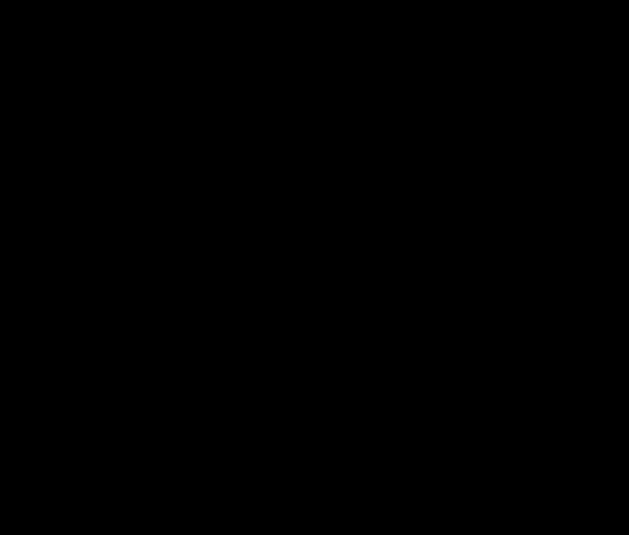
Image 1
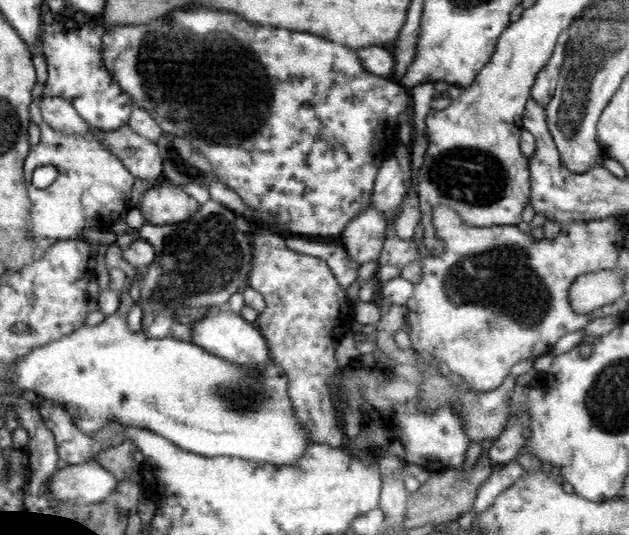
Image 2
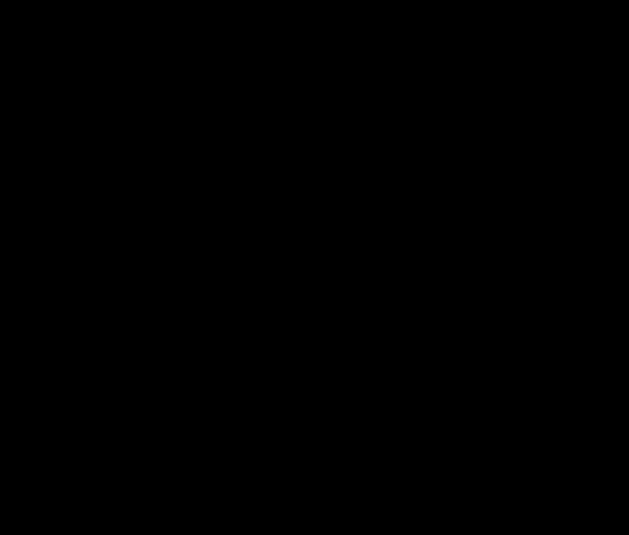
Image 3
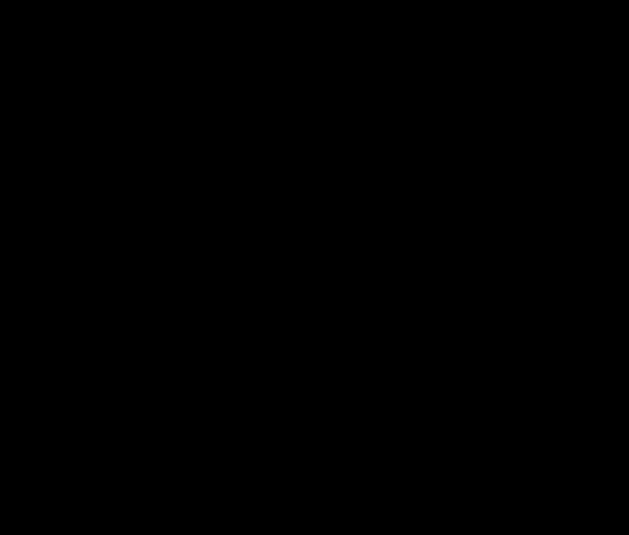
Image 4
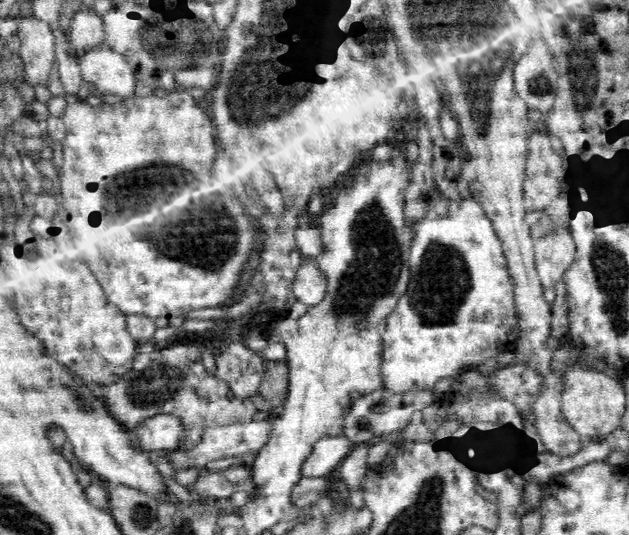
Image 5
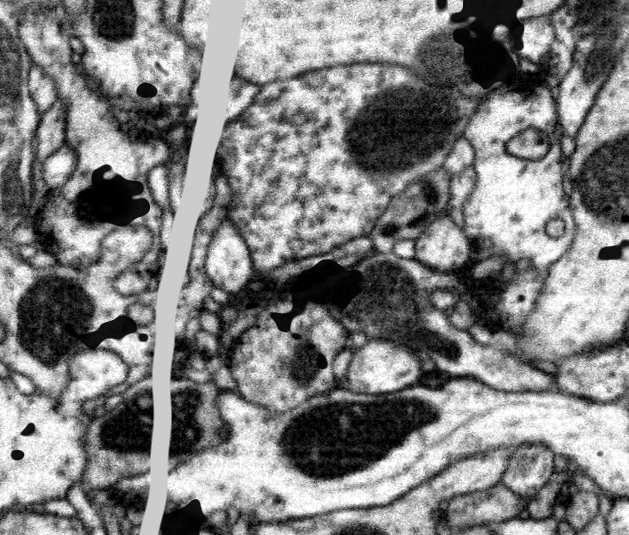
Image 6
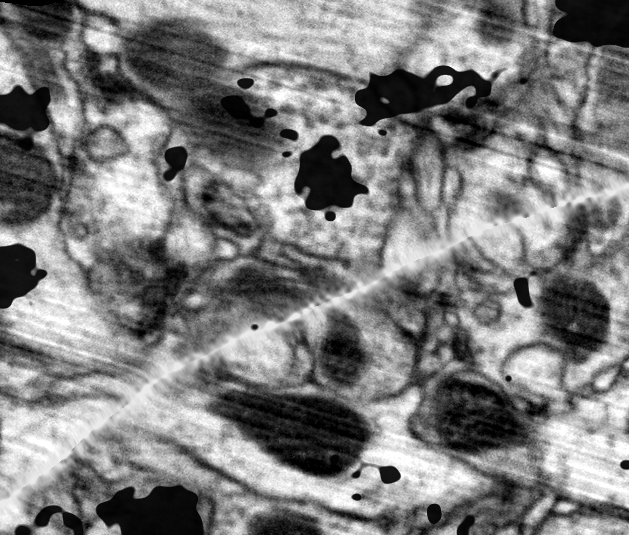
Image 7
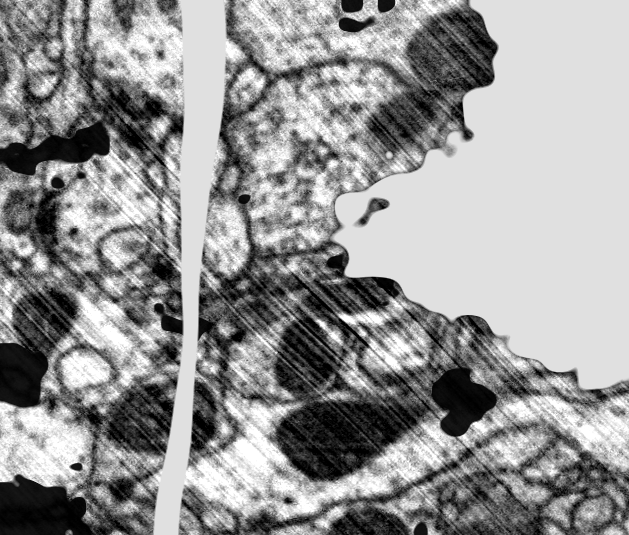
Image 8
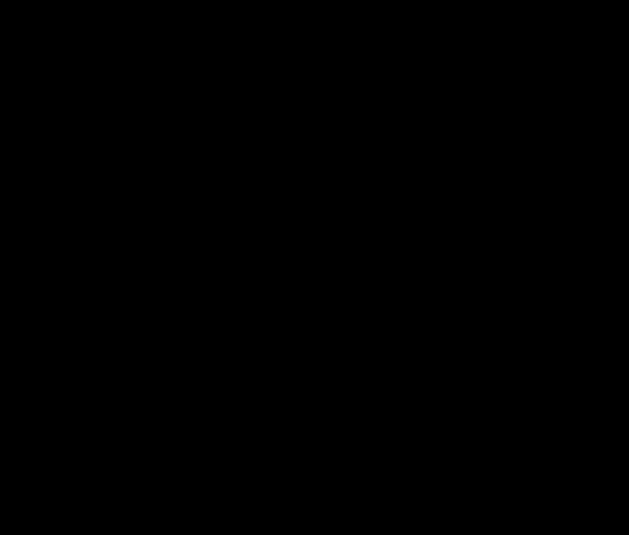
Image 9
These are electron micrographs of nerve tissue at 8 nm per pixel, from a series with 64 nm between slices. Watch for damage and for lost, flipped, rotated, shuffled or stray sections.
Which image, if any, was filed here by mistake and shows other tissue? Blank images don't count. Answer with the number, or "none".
5

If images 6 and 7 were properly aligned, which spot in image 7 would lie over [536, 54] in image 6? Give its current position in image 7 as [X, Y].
[101, 55]

